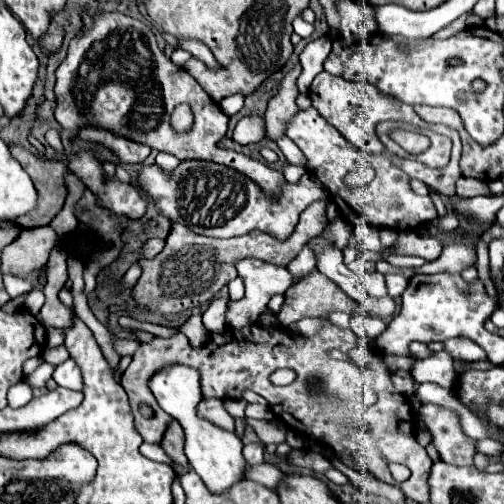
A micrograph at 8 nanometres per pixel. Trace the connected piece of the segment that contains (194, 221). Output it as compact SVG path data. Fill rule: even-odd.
M184 160L176 168L172 178L166 178L162 170L152 164L146 166L138 176L140 188L154 198L156 208L168 216L172 222L180 222L190 226L196 234L210 236L210 238L234 238L244 236L252 230L268 232L274 238L288 240L294 232L300 214L324 196L324 186L306 172L296 184L284 184L278 194L272 198L248 176L216 164L216 162L202 162L202 160Z

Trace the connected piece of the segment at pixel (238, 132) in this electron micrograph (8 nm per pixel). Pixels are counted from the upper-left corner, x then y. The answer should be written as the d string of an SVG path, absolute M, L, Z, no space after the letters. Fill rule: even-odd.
M258 116L242 118L234 130L234 142L238 142L240 146L258 142L262 136L264 136L264 120Z

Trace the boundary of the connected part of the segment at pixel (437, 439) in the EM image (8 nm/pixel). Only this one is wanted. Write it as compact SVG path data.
M424 404L418 414L422 422L434 436L434 446L440 452L442 460L458 466L472 466L472 458L476 454L474 440L464 436L458 424L458 416L442 406Z

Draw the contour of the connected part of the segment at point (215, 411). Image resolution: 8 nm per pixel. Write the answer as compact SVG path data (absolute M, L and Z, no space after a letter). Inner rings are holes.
M206 398L202 402L202 406L198 406L198 412L204 418L210 418L210 422L214 422L216 426L222 426L226 430L234 430L234 418L228 414L228 410L224 408L224 400L218 398Z

